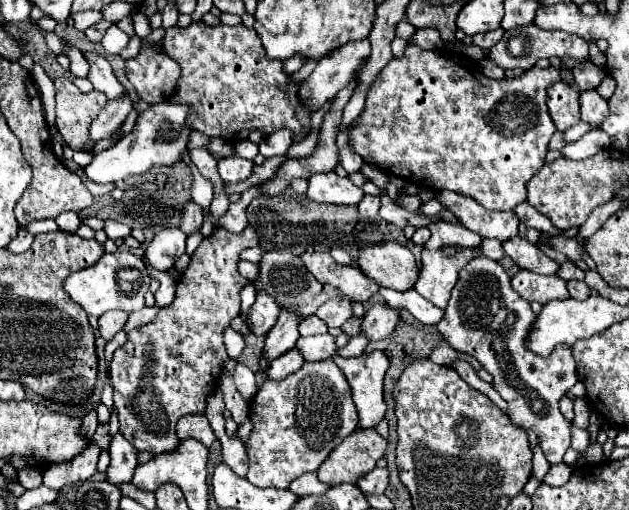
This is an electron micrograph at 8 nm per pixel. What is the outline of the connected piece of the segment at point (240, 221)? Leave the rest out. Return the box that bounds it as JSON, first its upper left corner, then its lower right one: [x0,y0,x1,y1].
[209,185,261,233]

